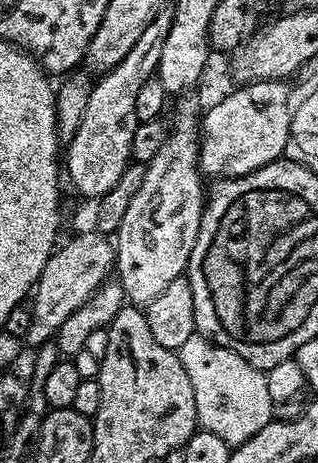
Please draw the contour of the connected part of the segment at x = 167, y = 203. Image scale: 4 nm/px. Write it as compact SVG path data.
M181 98L177 104L177 125L169 128L169 137L159 146L159 154L145 164L143 186L135 193L135 198L127 205L127 214L123 214L123 222L119 222L115 233L115 276L123 286L125 299L133 306L147 306L175 278L185 276L191 250L195 246L195 238L199 234L201 214L203 211L203 196L201 200L201 141L199 129L201 127L202 113L197 112L197 104L193 100Z

